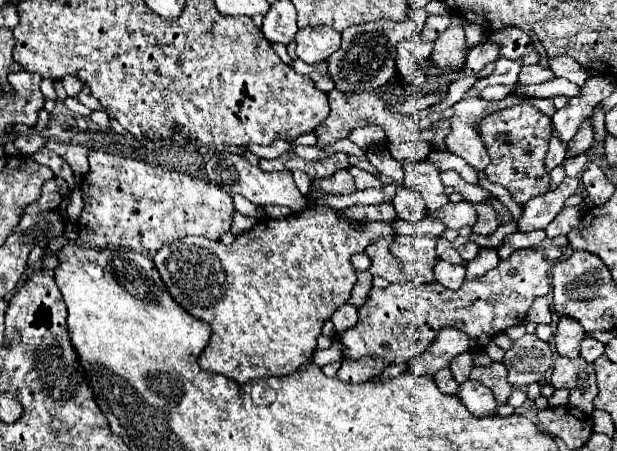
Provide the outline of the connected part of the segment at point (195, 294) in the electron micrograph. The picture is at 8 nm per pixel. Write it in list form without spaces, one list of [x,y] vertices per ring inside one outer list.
[[[316,206],[316,208],[306,208],[306,210],[298,212],[298,214],[292,214],[290,218],[282,218],[282,220],[264,218],[252,230],[236,236],[236,240],[230,246],[222,244],[220,240],[214,242],[214,240],[200,238],[200,236],[186,236],[182,240],[174,240],[174,242],[162,246],[162,250],[156,252],[154,264],[156,264],[156,268],[160,272],[162,282],[166,284],[168,292],[172,294],[174,302],[178,302],[182,308],[186,308],[186,312],[190,312],[190,316],[206,322],[212,328],[210,344],[198,356],[200,368],[204,368],[208,372],[214,372],[214,374],[222,374],[222,376],[226,376],[226,378],[230,378],[234,382],[246,384],[246,382],[250,382],[254,378],[290,374],[290,372],[294,372],[296,368],[300,368],[304,362],[308,362],[312,358],[312,354],[316,350],[316,336],[322,330],[324,320],[328,320],[352,296],[352,288],[354,288],[354,282],[356,282],[356,272],[354,272],[352,262],[350,262],[350,256],[354,252],[364,252],[364,248],[372,240],[376,240],[380,236],[390,236],[390,234],[394,234],[394,230],[390,228],[390,222],[368,222],[368,220],[366,222],[348,222],[344,216],[340,216],[338,210],[332,210],[332,208],[326,208],[326,206]]]

